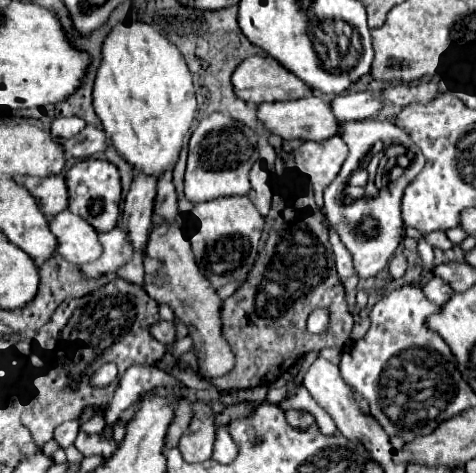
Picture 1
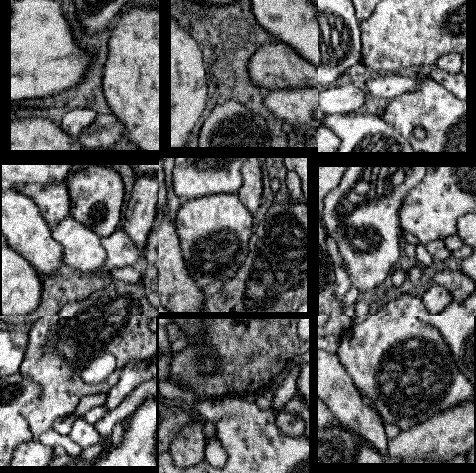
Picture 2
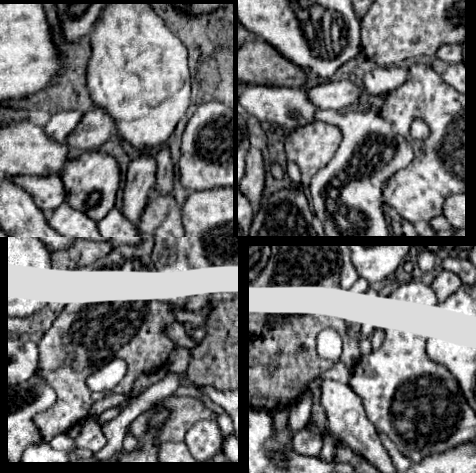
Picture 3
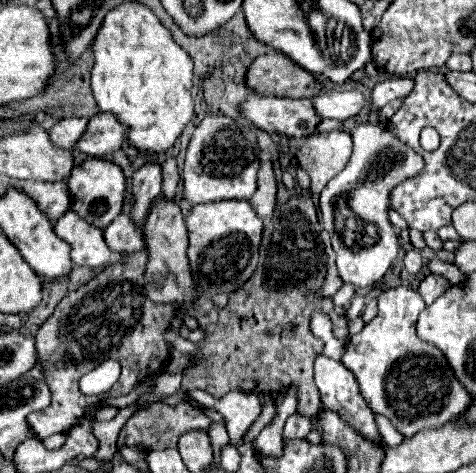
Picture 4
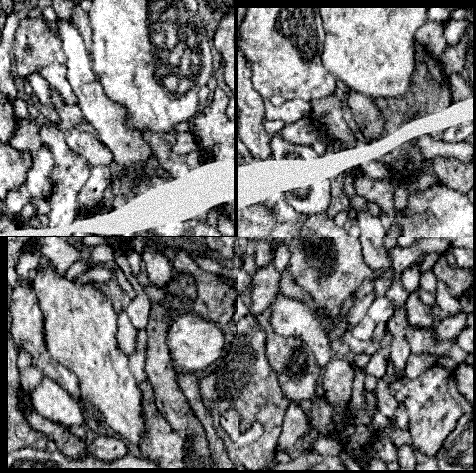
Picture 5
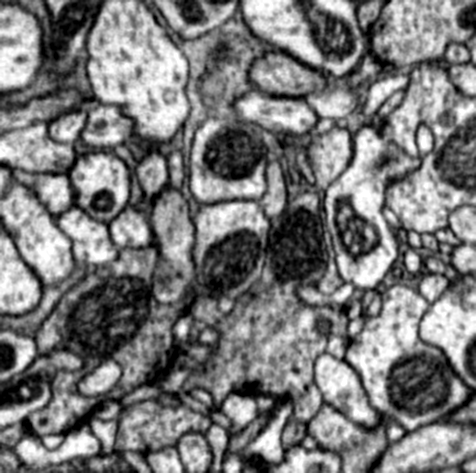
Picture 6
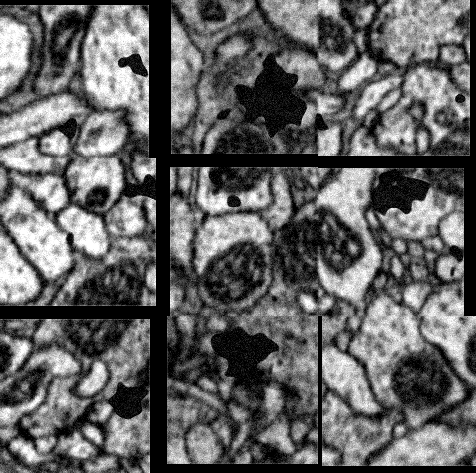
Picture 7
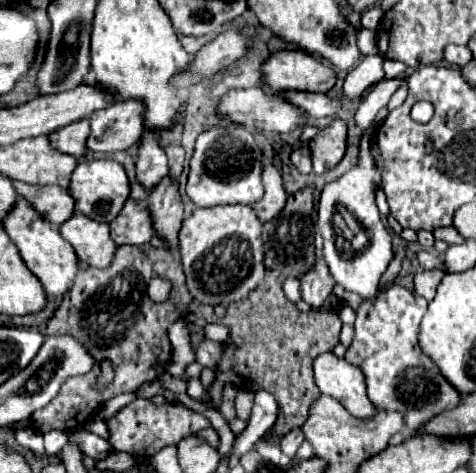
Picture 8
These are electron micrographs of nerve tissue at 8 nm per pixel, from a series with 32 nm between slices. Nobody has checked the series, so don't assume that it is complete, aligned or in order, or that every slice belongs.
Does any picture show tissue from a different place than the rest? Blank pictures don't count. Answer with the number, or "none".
5

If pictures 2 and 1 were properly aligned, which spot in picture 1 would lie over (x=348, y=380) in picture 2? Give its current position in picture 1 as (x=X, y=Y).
(x=351, y=390)

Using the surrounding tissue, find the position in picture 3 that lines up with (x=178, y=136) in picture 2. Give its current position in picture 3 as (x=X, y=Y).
(x=162, y=135)

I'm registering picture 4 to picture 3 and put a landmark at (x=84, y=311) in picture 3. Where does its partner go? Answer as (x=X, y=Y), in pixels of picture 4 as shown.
(x=78, y=308)

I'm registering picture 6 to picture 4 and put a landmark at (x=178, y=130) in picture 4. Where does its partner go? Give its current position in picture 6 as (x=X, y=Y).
(x=179, y=128)

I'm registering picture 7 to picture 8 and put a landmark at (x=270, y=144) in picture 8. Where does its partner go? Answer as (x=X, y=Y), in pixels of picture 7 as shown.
(x=281, y=140)

